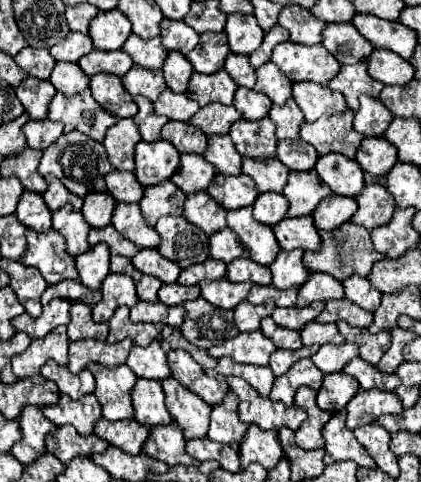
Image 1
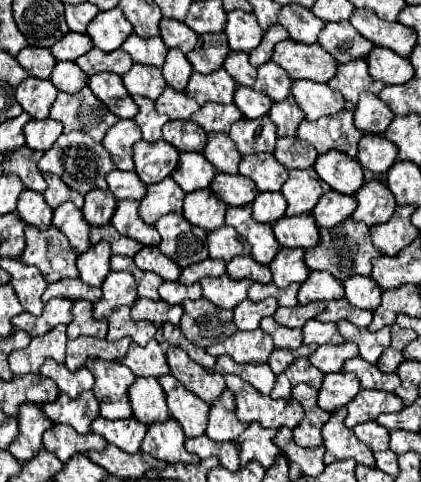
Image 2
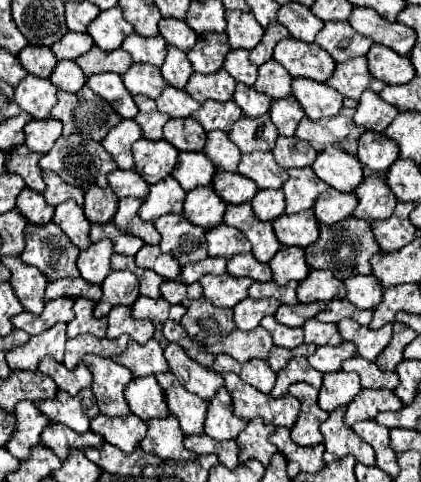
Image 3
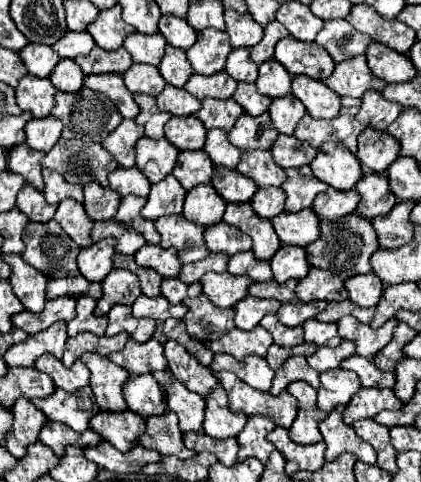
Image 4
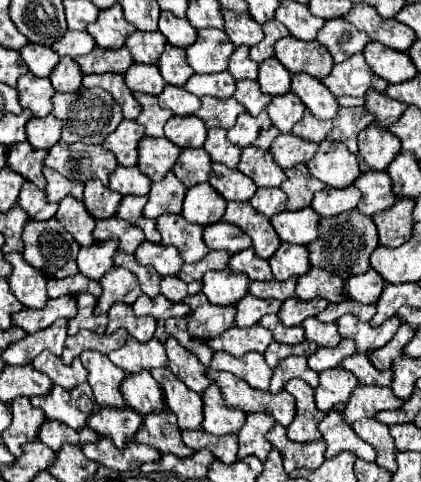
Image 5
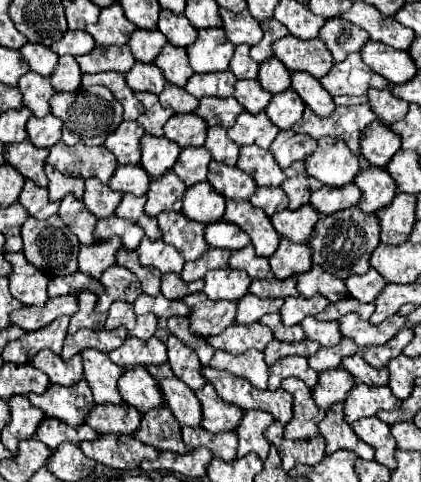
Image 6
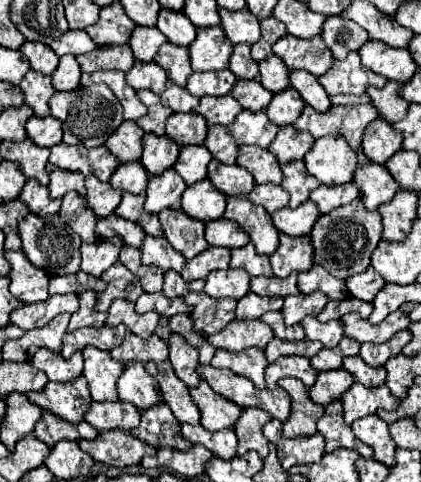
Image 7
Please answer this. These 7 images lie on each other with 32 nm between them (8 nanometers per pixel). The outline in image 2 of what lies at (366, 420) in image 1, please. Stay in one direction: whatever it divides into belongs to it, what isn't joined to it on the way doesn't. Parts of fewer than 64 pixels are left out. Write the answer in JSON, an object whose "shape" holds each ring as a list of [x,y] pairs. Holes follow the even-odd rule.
{"shape":[[[360,390],[346,408],[348,408],[348,416],[346,416],[344,424],[346,424],[346,428],[354,428],[356,424],[376,420],[376,416],[382,412],[400,412],[404,408],[404,404],[394,392]]]}

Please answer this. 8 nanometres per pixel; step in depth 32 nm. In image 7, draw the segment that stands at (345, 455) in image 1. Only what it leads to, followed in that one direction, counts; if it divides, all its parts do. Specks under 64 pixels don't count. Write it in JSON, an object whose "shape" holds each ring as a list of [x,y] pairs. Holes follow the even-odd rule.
{"shape":[[[334,400],[328,404],[328,408],[324,408],[324,416],[318,420],[318,432],[326,438],[326,452],[332,452],[336,448],[350,448],[364,458],[372,458],[372,448],[360,442],[354,436],[352,428],[344,422],[340,400]]]}

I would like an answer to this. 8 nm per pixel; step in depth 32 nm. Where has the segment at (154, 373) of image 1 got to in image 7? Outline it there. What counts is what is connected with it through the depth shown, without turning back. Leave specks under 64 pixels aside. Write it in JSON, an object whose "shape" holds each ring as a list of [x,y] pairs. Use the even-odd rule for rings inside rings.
{"shape":[[[128,332],[124,342],[118,344],[118,348],[110,350],[114,360],[120,360],[122,364],[130,362],[130,360],[140,360],[140,362],[148,362],[148,360],[168,360],[168,344],[158,338],[156,334],[152,334],[150,338],[138,338],[136,334]]]}

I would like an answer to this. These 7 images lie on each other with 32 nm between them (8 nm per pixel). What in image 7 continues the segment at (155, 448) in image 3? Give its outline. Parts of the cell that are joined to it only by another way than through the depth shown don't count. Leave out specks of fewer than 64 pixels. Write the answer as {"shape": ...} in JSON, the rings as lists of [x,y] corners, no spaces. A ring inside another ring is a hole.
{"shape":[[[160,402],[148,410],[142,412],[140,424],[132,428],[132,436],[152,444],[154,448],[176,448],[176,450],[188,450],[190,444],[180,436],[180,422],[168,408],[168,404]]]}

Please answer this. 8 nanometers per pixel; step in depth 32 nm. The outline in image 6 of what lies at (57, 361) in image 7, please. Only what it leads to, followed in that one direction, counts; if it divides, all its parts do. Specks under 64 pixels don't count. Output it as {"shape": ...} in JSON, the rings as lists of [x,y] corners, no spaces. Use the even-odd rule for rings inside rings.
{"shape":[[[40,350],[34,360],[32,366],[42,370],[50,382],[54,384],[62,384],[62,386],[72,386],[78,380],[84,378],[84,370],[82,370],[82,356],[76,354],[72,356],[72,360],[64,362],[60,356],[56,356],[54,352],[48,350]]]}

